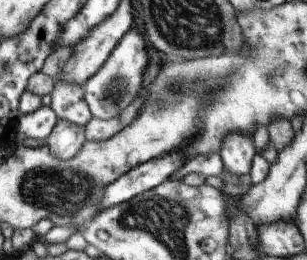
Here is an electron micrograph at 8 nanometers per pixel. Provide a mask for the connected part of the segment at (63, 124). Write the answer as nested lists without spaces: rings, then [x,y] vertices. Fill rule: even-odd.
[[[58,119],[44,142],[49,153],[59,161],[71,159],[75,153],[79,153],[79,149],[83,146],[83,129],[84,127]]]

